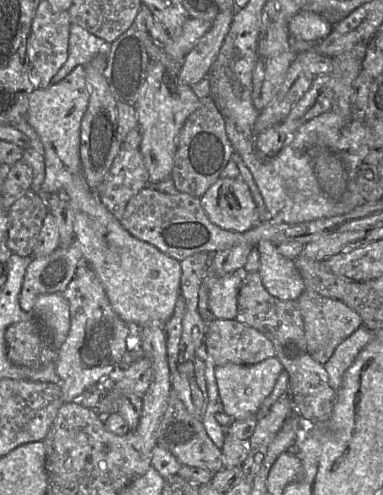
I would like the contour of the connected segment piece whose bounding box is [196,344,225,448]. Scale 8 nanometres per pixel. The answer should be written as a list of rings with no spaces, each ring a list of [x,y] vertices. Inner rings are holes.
[[[204,344],[198,347],[196,356],[204,363],[206,389],[208,394],[207,406],[204,410],[201,421],[209,438],[218,448],[222,448],[225,440],[225,429],[217,422],[215,418],[217,411],[217,402],[219,399],[218,388],[214,373],[216,366],[209,358]]]

